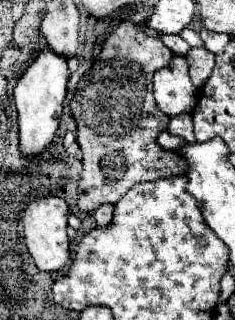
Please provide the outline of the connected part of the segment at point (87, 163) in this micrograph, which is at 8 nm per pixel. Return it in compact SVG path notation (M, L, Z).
M123 22L105 40L103 50L93 64L93 68L77 84L75 96L71 100L71 112L77 122L77 144L83 152L83 172L79 186L77 206L81 212L91 214L101 204L115 204L131 186L139 182L151 182L175 174L183 174L185 160L177 152L169 152L157 144L157 136L167 130L169 116L163 114L153 100L153 74L161 66L167 66L173 52L161 42L161 38L149 38L145 32L137 30L135 24Z

